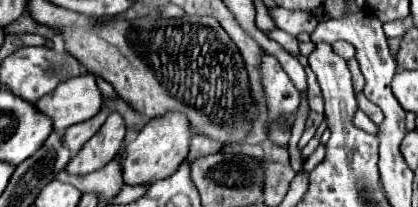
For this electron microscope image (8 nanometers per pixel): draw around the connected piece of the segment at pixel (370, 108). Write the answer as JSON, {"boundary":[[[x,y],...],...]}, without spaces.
{"boundary":[[[360,92],[360,94],[356,94],[356,98],[358,98],[358,106],[360,106],[360,110],[374,122],[374,124],[380,124],[382,120],[384,120],[384,114],[382,114],[382,110],[376,106],[376,104],[372,104],[370,100],[366,100],[366,96]]]}

